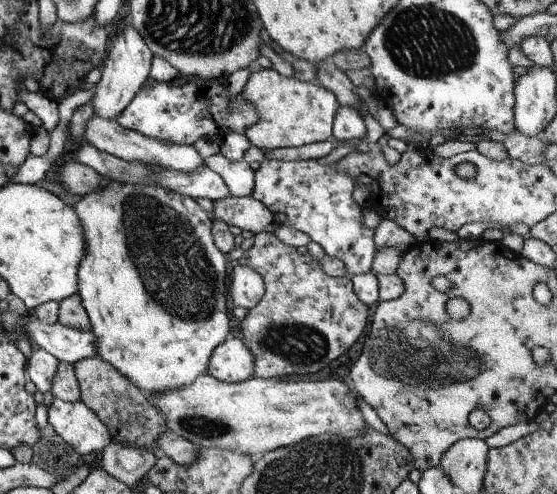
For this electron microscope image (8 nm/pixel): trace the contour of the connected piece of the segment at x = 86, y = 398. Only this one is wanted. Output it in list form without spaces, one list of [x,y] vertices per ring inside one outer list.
[[[86,357],[73,365],[79,387],[79,402],[96,415],[106,427],[111,440],[124,443],[126,447],[140,447],[141,450],[157,454],[156,439],[166,429],[164,413],[156,409],[140,389],[136,389],[128,379],[118,375],[118,372],[100,357]]]

